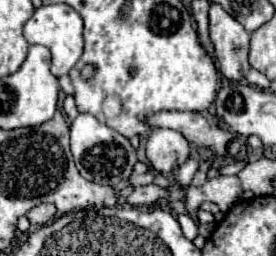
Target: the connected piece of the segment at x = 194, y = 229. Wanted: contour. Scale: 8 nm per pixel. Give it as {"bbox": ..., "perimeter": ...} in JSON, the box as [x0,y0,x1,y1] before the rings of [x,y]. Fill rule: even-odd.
{"bbox":[176,214,198,240],"perimeter":[[[180,214],[176,220],[178,220],[178,224],[180,224],[180,228],[188,240],[194,240],[198,236],[198,226],[188,214]]]}

